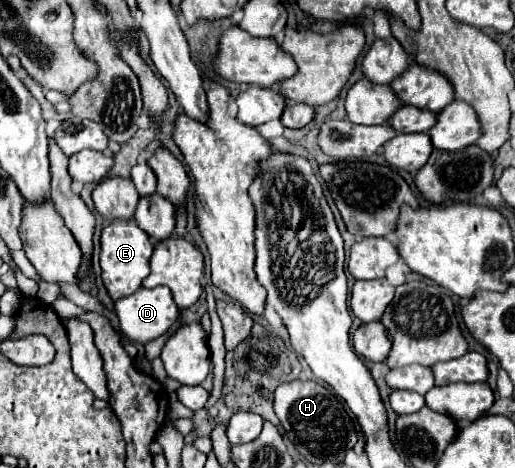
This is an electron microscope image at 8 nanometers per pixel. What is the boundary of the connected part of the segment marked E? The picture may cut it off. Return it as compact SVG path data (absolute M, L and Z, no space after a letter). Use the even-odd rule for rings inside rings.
M133 218L125 220L125 222L111 222L111 224L103 226L103 230L101 230L101 254L99 254L101 278L103 278L103 284L109 290L113 300L129 296L141 286L145 276L149 274L151 254L153 254L151 240L149 240L147 232L143 232Z

